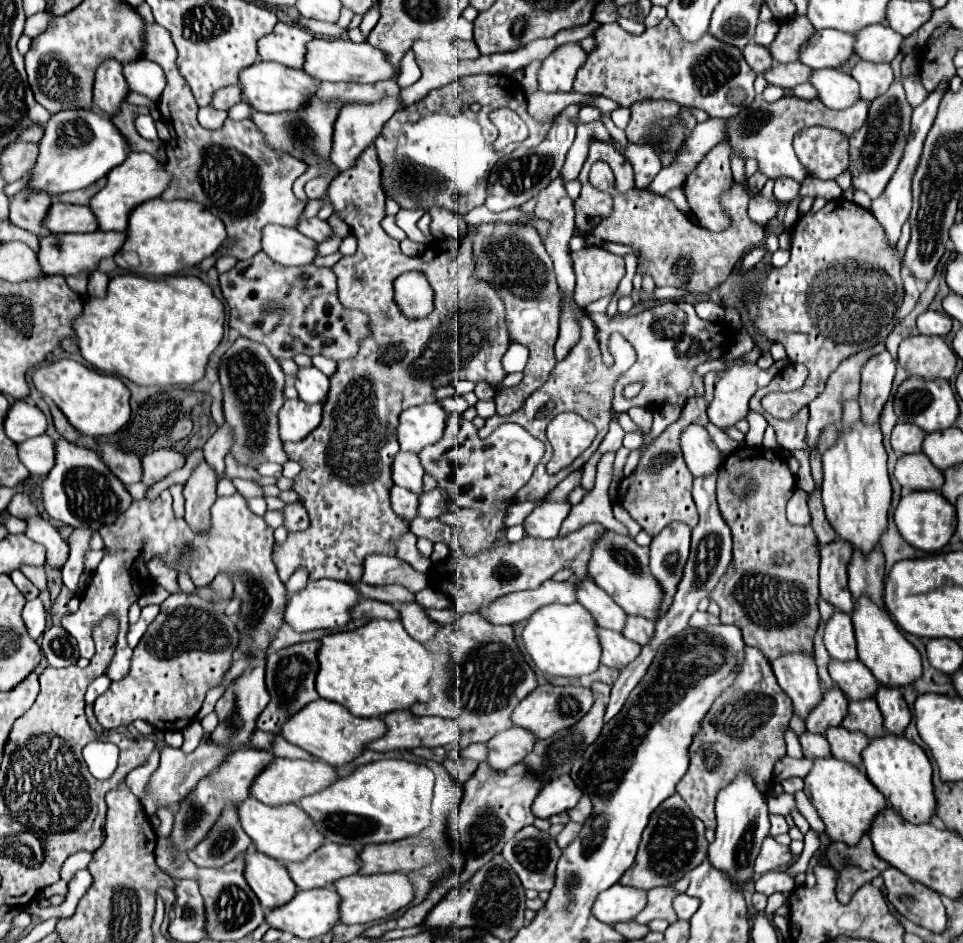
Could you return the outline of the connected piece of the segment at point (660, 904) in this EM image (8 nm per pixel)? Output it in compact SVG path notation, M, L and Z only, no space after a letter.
M662 886L662 888L652 888L648 890L648 908L640 912L640 918L636 918L640 924L648 924L654 918L664 918L668 922L676 920L676 912L672 908L672 900L676 898L674 886Z

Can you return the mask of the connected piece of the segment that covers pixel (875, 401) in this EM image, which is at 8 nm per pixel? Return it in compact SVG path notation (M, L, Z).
M884 350L868 360L862 368L862 390L860 390L860 408L862 408L862 422L876 424L880 422L884 404L890 398L892 380L896 372L896 362Z

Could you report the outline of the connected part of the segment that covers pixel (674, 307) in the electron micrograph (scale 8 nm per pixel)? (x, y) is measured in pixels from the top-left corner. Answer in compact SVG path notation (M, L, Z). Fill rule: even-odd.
M666 302L654 306L652 310L644 310L636 316L624 316L624 318L608 318L606 314L590 314L590 318L600 332L598 340L604 364L608 366L614 364L614 358L608 354L608 340L610 334L614 332L622 334L634 346L634 350L638 350L638 360L634 362L634 370L622 374L614 390L612 406L616 412L628 412L636 404L638 408L658 410L668 402L684 408L688 398L704 394L704 380L702 376L696 374L696 366L704 364L714 348L732 346L732 336L730 334L726 336L724 322L702 320L694 312L694 306L688 302ZM632 382L640 382L642 390L638 392L638 398L630 400L624 398L624 388Z

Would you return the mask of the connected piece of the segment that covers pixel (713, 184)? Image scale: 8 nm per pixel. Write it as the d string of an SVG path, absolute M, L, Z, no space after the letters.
M722 140L698 162L698 166L686 176L686 182L682 186L684 196L690 204L690 210L700 220L702 228L708 228L712 232L722 232L730 226L730 216L724 212L724 208L720 204L720 196L724 192L728 192L732 188L732 184L734 184L734 178L730 172L730 144L728 144L728 140Z

